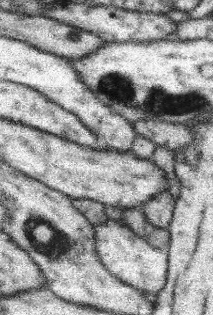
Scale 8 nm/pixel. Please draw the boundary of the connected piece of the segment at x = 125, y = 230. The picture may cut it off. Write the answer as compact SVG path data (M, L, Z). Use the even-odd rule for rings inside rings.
M114 219L95 225L95 228L97 229L98 255L115 277L152 296L159 295L166 288L170 266L168 250L152 246L136 230Z

